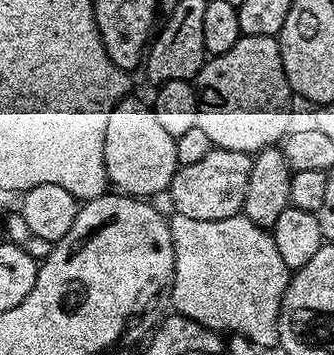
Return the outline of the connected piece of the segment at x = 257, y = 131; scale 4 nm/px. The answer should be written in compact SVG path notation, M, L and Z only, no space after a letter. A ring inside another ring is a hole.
M239 36L232 50L210 56L192 83L198 96L197 127L208 134L215 148L257 154L286 135L292 93L275 37Z

